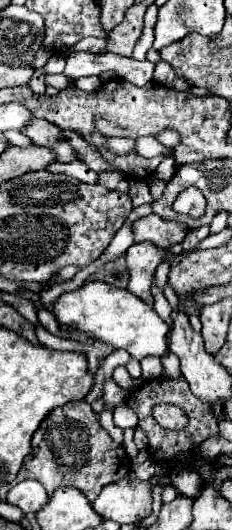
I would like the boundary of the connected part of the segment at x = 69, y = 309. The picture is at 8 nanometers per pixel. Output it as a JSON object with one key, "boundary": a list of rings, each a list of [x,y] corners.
{"boundary":[[[87,282],[81,288],[63,294],[55,302],[55,318],[61,326],[75,326],[79,332],[87,332],[105,344],[127,350],[135,360],[143,360],[147,356],[163,358],[169,352],[169,324],[161,320],[149,304],[145,304],[129,290],[105,282]]]}

